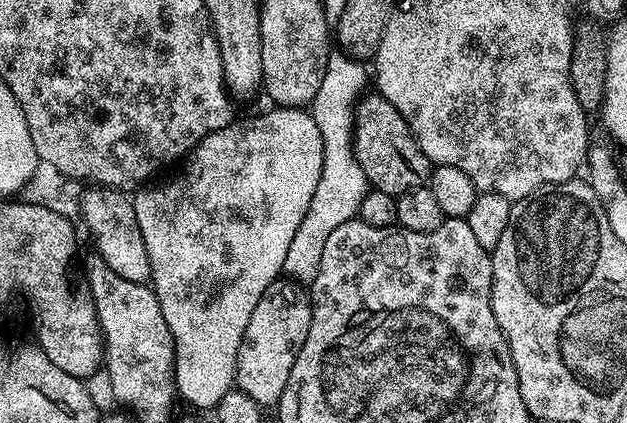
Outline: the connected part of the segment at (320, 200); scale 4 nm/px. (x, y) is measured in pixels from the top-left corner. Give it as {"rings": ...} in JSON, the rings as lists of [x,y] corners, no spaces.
{"rings":[[[343,52],[329,53],[326,72],[322,76],[322,88],[318,88],[318,96],[314,96],[310,107],[314,124],[318,124],[318,132],[322,132],[324,163],[318,188],[314,188],[314,196],[310,200],[310,208],[298,232],[294,232],[294,240],[290,240],[290,249],[286,252],[283,273],[297,284],[311,284],[316,279],[322,248],[326,248],[326,236],[330,236],[334,228],[353,221],[359,215],[362,200],[370,189],[356,153],[352,151],[354,111],[358,99],[365,93],[364,85],[370,82],[369,71],[367,74],[364,66],[363,61],[349,58]]]}

